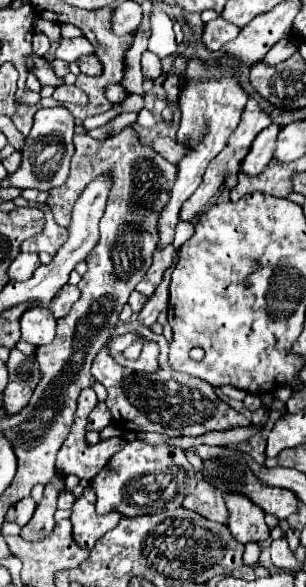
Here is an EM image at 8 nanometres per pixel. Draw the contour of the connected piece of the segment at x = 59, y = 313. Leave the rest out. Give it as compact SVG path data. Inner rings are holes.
M72 284L62 286L62 288L58 290L58 294L54 296L52 306L50 306L54 318L62 318L64 314L68 314L68 310L72 308L72 304L74 304L78 298L80 298L78 286L72 286Z

